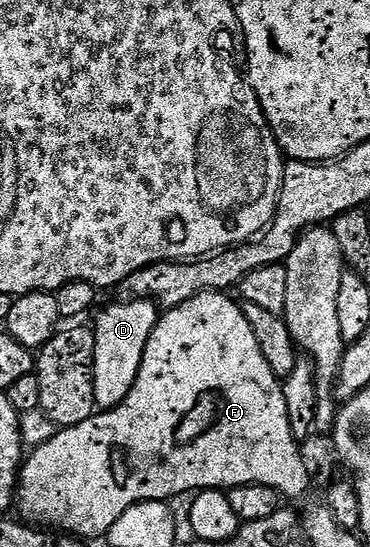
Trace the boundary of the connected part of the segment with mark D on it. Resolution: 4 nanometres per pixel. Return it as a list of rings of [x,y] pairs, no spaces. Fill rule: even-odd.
[[[124,299],[109,305],[97,317],[95,324],[95,359],[93,360],[93,378],[95,379],[95,399],[97,409],[113,409],[135,387],[139,367],[151,335],[159,320],[159,306],[148,299]]]

